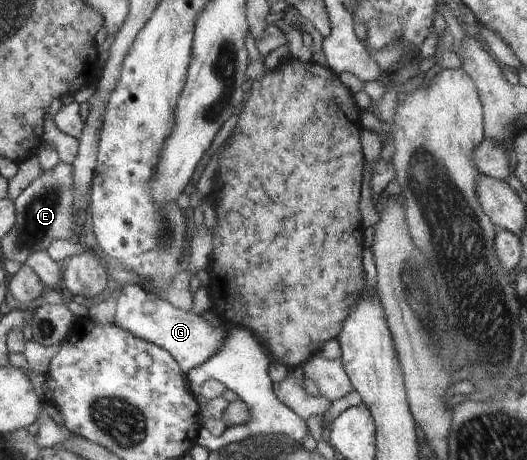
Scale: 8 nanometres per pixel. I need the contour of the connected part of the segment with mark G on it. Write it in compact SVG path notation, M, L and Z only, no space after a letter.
M124 285L118 290L116 297L118 301L114 324L146 342L167 350L185 375L212 358L236 328L228 324L225 318L222 318L223 329L216 328L214 324L204 319L202 314L177 309L167 300L145 291L140 285Z

